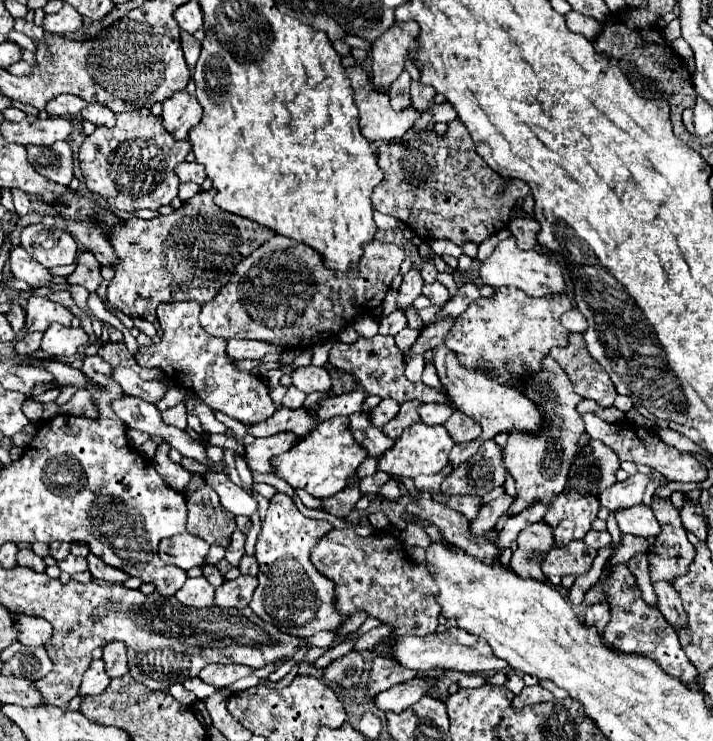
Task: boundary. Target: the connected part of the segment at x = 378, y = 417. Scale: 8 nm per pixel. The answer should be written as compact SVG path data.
M383 399L383 401L371 411L371 421L373 421L373 425L383 427L383 425L389 423L397 413L399 413L399 403L395 403L395 399Z

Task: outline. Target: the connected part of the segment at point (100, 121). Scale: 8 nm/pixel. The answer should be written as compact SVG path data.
M91 103L81 111L81 117L85 121L91 121L97 127L113 127L115 125L115 113L103 107L101 103Z

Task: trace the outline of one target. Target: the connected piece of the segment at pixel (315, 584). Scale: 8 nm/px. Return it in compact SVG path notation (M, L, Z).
M277 491L271 497L255 547L261 571L257 575L259 585L249 607L263 621L275 625L279 631L287 631L287 635L311 637L319 631L337 631L345 623L345 617L339 615L335 607L335 585L321 575L309 559L311 547L331 529L333 525L329 521L307 519L301 515L287 493Z

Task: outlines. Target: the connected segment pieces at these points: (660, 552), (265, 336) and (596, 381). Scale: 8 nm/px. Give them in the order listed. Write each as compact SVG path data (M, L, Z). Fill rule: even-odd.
M653 497L653 505L651 509L655 511L657 521L661 523L661 533L657 535L655 543L649 547L647 551L647 561L649 561L649 575L651 575L651 583L657 581L673 581L679 575L685 575L689 571L689 565L693 561L695 555L695 547L689 543L687 539L687 531L681 523L679 511L671 505L669 499L661 499L661 497Z
M275 235L273 239L263 243L255 253L247 255L239 263L239 267L235 267L229 283L219 289L215 299L201 305L199 319L203 329L209 335L215 335L221 339L229 339L229 337L257 339L271 345L279 345L283 349L313 347L321 343L321 339L327 341L329 337L335 337L341 329L351 325L353 319L377 309L383 303L393 277L399 273L399 265L403 263L403 259L405 259L405 253L401 247L375 239L367 243L359 269L339 273L339 271L329 271L323 265L323 259L319 257L319 253L315 253L311 247L297 243L293 239L285 239L281 235Z
M571 333L567 347L555 347L549 353L555 361L559 361L559 367L569 375L569 381L573 383L573 391L581 397L597 401L601 407L611 407L617 391L607 375L607 371L591 359L589 351L583 345L583 337L577 333Z

